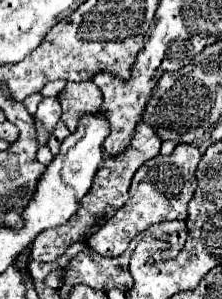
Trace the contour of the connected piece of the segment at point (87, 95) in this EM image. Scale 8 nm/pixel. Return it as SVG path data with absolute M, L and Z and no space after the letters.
M86 80L80 84L66 84L58 94L58 100L62 104L62 122L74 132L84 114L96 114L100 110L102 92L92 80Z

